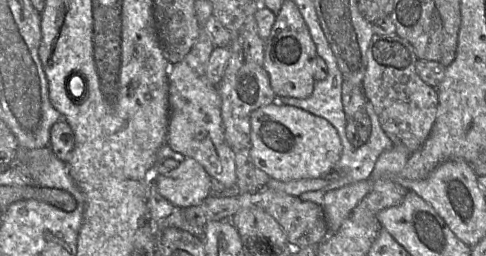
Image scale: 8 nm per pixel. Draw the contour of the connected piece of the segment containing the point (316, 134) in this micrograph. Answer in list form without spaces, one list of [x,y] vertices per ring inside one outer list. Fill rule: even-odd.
[[[279,101],[251,113],[250,157],[256,168],[281,182],[323,177],[338,164],[343,146],[336,128],[326,119]]]

